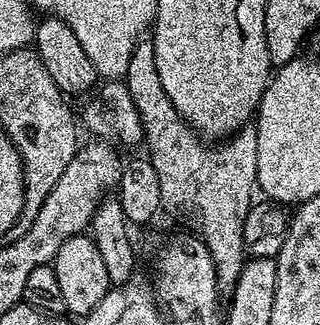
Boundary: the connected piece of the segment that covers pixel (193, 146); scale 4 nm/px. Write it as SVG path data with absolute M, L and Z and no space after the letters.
M141 40L136 45L134 56L130 56L130 68L126 68L122 81L130 92L130 100L134 100L134 108L140 114L140 123L144 129L142 142L145 147L148 145L146 157L154 164L154 172L158 172L158 185L162 191L161 207L165 211L177 210L180 214L192 214L196 221L195 233L204 241L206 248L210 248L221 295L230 296L246 261L242 228L254 201L252 190L254 194L257 189L258 132L255 125L243 126L235 134L215 144L201 138L180 115L178 108L170 104L170 96L166 96L166 88L162 88L162 80L158 80L158 64L154 60L154 44L151 40Z

